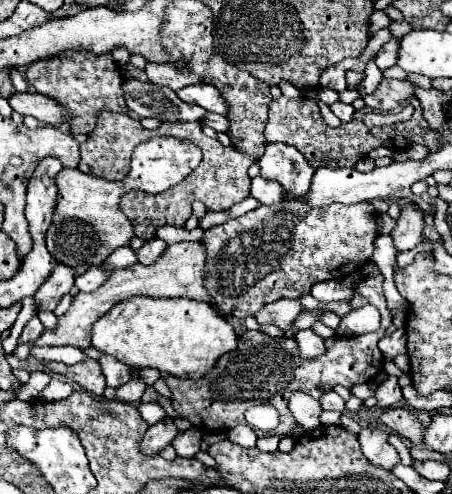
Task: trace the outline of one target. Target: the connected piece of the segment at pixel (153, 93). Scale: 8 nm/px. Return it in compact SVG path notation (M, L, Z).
M129 78L123 82L125 102L137 116L159 118L161 122L203 122L209 114L197 104L185 104L169 88Z

